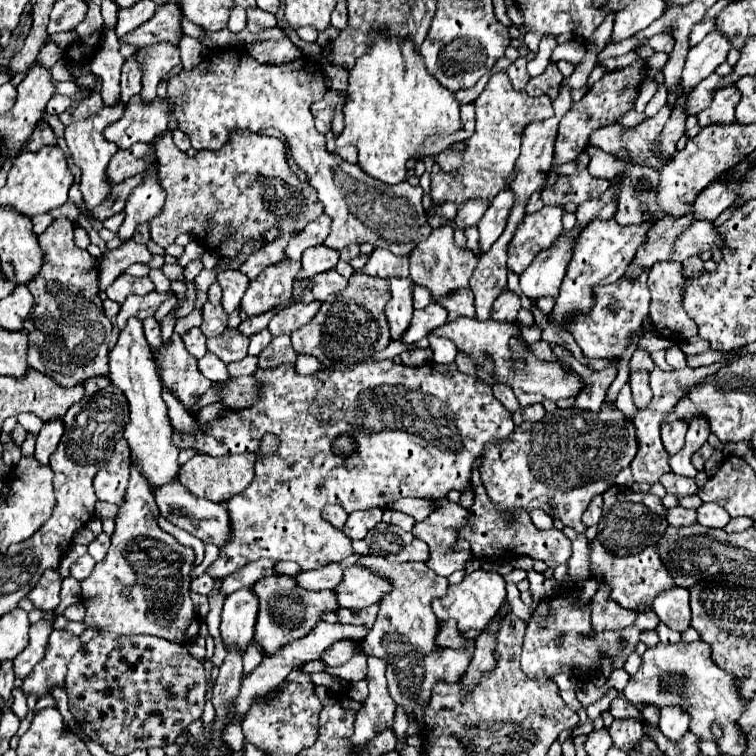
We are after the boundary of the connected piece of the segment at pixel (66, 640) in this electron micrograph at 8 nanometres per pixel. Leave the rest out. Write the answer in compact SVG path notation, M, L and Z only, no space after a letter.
M53 631L43 661L37 663L37 667L23 679L23 691L43 697L51 687L63 687L67 663L79 649L79 637L71 635L69 631Z

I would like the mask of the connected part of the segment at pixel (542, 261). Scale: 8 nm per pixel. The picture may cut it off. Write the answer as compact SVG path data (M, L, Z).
M573 227L571 231L561 233L557 241L551 245L551 249L543 249L529 269L521 273L521 291L529 299L539 299L539 297L557 297L559 285L565 277L565 269L571 261L571 251L573 243L577 241L577 233L581 233L579 227Z

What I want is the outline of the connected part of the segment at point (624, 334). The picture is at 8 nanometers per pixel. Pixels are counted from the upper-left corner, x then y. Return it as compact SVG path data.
M641 273L641 277L633 281L619 279L611 285L599 285L597 289L593 289L593 293L597 293L593 309L585 317L577 317L573 325L565 325L565 329L573 335L587 359L617 359L629 343L629 333L639 331L643 319L649 313L647 273Z

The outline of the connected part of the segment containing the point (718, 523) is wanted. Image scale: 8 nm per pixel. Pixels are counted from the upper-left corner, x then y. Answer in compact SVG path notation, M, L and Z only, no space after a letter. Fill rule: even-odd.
M703 503L697 509L697 523L705 525L705 527L715 527L715 529L723 529L729 523L729 513L725 513L725 509L717 503Z

